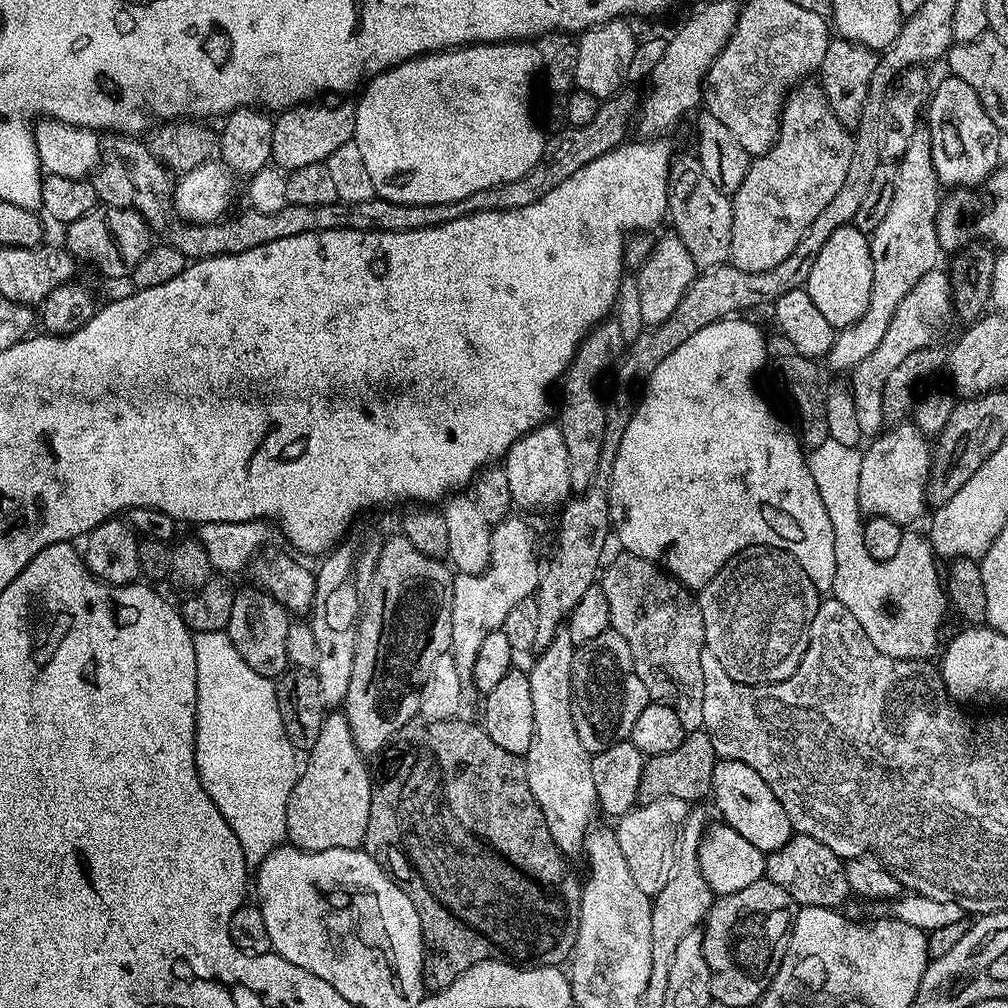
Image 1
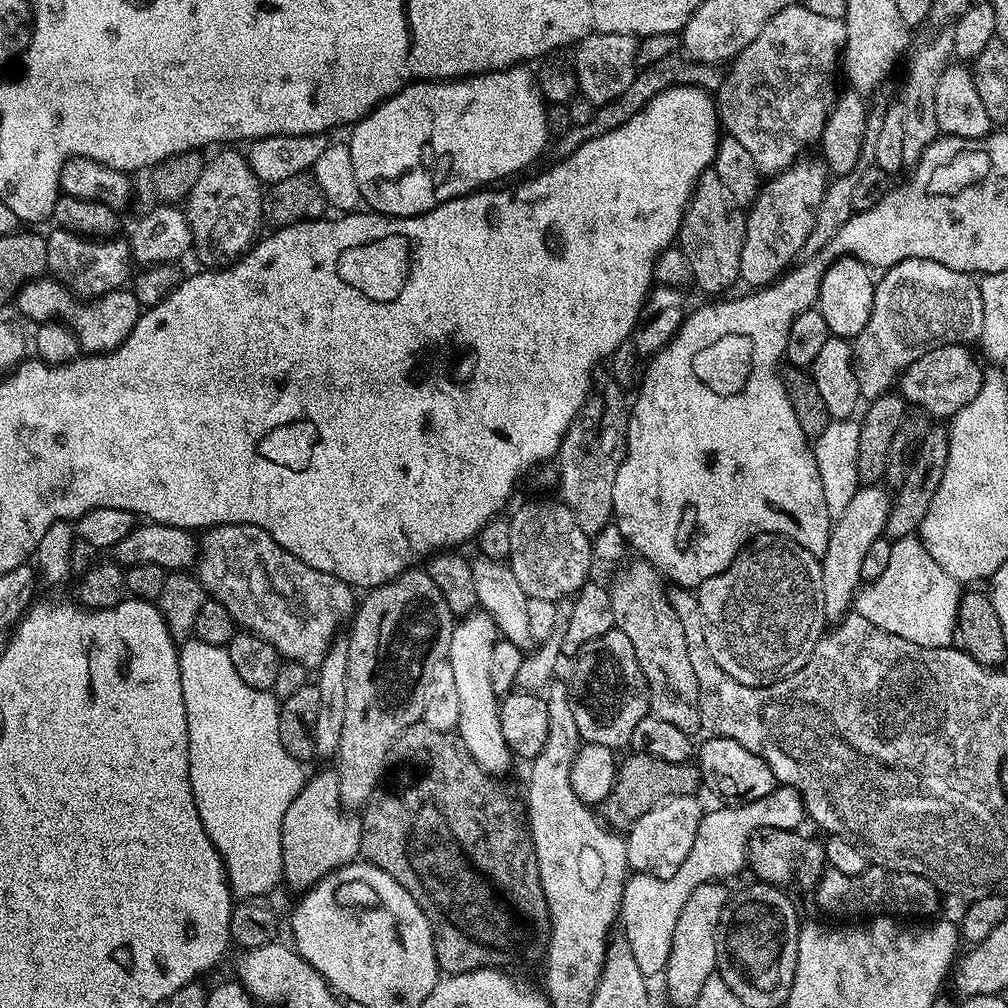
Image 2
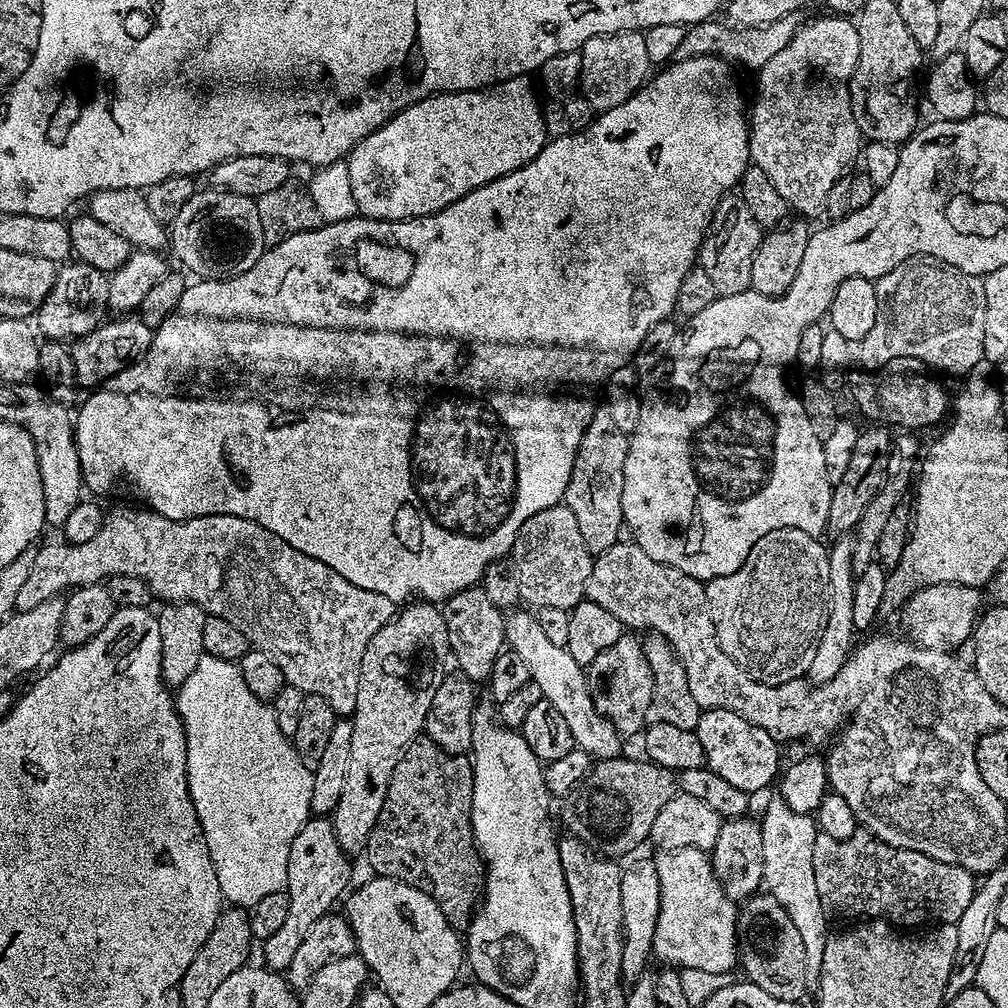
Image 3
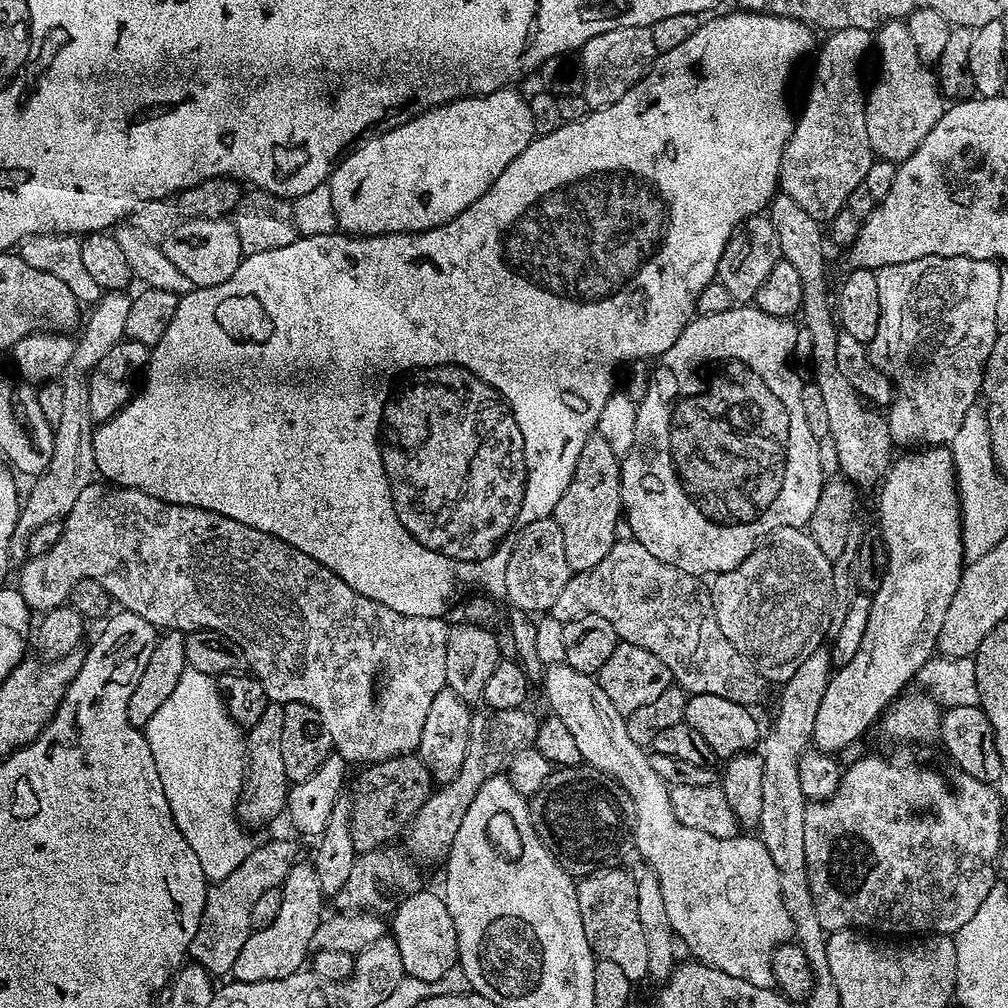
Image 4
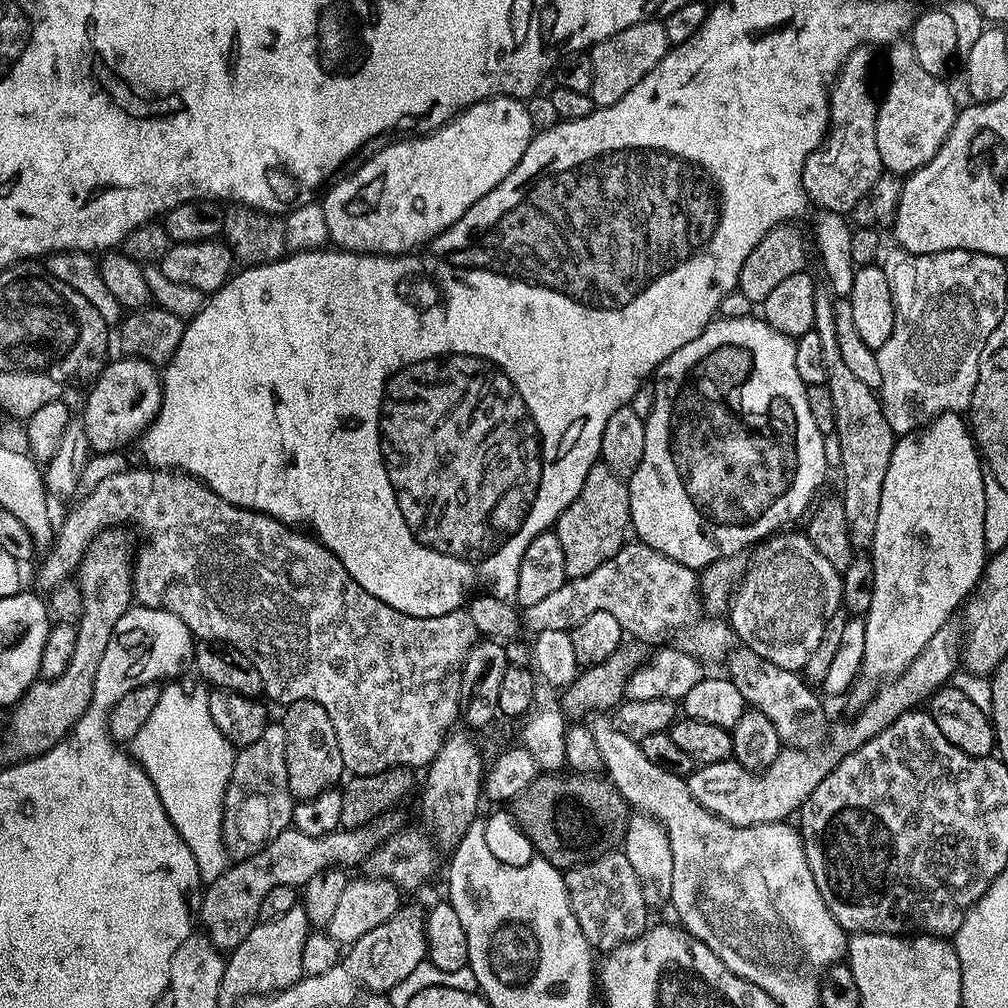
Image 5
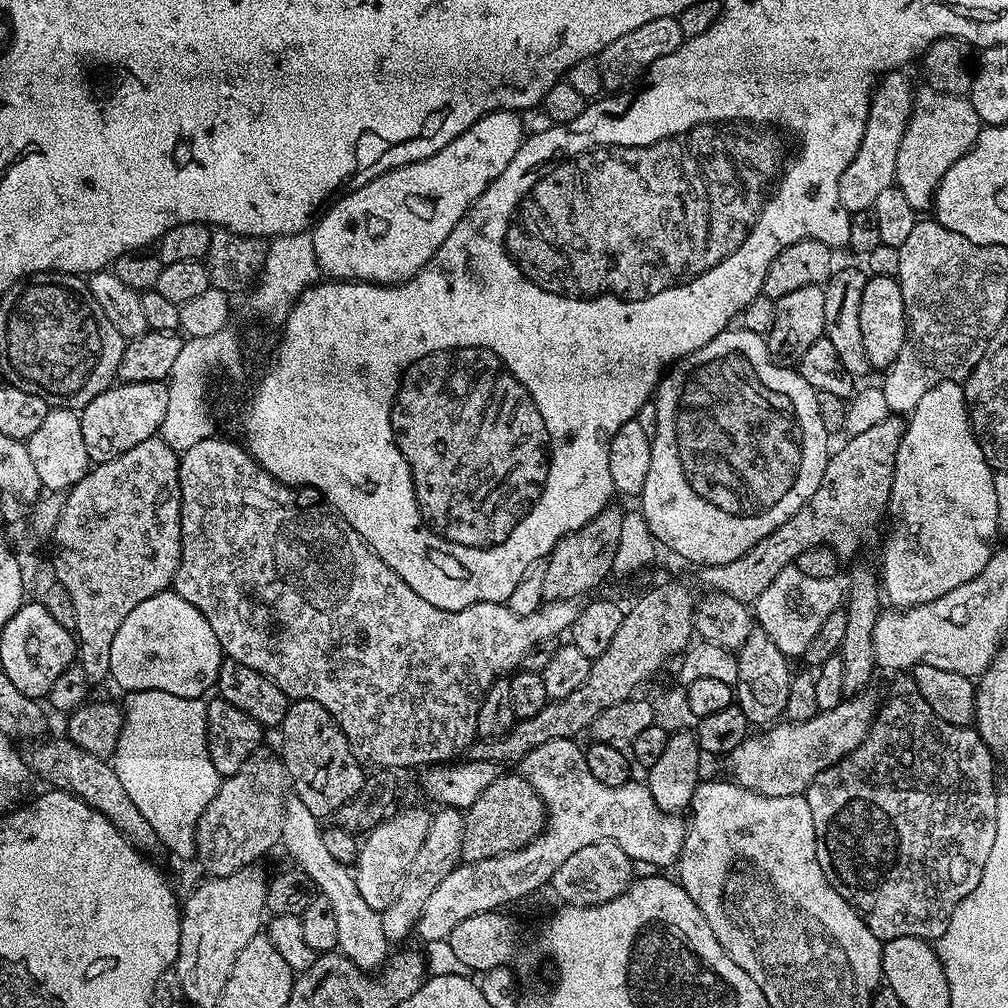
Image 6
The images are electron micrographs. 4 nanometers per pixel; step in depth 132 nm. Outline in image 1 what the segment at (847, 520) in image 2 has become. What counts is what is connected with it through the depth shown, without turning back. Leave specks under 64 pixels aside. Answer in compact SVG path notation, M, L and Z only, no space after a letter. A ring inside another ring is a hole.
M896 422L881 431L869 444L872 445L868 449L863 449L862 474L858 474L858 506L861 513L865 517L881 516L901 526L912 526L926 509L933 453L929 437L922 435L911 422Z

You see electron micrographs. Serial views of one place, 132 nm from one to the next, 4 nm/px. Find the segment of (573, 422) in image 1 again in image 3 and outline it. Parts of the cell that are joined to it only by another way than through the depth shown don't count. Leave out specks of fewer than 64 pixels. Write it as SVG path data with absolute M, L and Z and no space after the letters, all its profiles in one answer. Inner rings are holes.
M607 410L593 412L590 422L582 434L582 442L578 442L574 466L570 470L570 482L564 491L563 503L573 511L580 535L589 550L596 554L604 552L610 545L617 543L619 536L616 535L619 534L620 528L622 532L624 515L620 503L622 502L622 478L628 453L628 437L629 433L618 430L617 423L614 422L614 418L610 418Z

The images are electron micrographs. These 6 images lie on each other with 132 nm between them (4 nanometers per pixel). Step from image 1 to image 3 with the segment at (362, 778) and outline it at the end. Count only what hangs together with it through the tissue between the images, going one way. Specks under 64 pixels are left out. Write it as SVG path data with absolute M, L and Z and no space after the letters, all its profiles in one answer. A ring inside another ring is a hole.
M309 818L294 834L290 842L288 869L286 870L286 895L288 909L286 919L281 928L270 934L270 938L262 941L264 948L263 963L271 971L283 973L290 966L298 946L302 946L302 938L306 938L306 930L318 922L322 915L333 911L332 903L345 895L344 887L352 876L352 868L348 865L349 857L341 851L332 830L332 821L328 818ZM344 892L344 893L343 893Z

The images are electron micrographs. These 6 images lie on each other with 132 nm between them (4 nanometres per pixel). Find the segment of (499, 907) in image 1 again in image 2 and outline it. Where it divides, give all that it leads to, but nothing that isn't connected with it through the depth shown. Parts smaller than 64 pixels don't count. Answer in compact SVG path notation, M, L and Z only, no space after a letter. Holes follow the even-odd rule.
M417 722L411 724L404 733L396 740L392 747L394 767L391 769L392 781L388 784L388 792L381 791L363 809L362 812L362 846L360 847L363 859L367 863L375 864L394 882L398 882L418 902L418 906L426 914L426 918L432 927L432 937L436 947L436 961L440 966L441 973L455 974L458 972L473 972L479 968L503 969L504 964L516 964L519 960L545 959L548 950L548 933L550 921L548 919L548 902L544 897L544 890L540 885L539 868L536 865L536 852L532 848L532 838L526 827L525 817L522 815L522 808L516 805L514 797L508 793L504 784L499 784L493 773L485 772L466 750L466 742L455 731L443 732L434 730L428 724Z

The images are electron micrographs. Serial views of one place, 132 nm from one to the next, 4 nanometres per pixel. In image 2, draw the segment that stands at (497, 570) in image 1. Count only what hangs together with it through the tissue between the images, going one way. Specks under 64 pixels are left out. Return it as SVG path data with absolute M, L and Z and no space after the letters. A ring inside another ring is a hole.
M477 610L461 619L453 627L447 662L454 670L454 682L458 685L459 713L458 734L466 742L466 750L485 772L501 774L514 763L514 757L500 721L501 697L494 694L490 679L491 652L498 639L496 624L487 612Z

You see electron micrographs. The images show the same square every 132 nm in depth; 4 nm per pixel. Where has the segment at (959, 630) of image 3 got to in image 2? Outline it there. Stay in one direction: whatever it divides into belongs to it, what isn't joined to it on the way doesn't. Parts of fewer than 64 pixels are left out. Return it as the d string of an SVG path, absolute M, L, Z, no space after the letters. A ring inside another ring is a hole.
M917 535L893 541L890 566L882 577L865 583L854 601L855 613L887 633L927 648L949 647L956 636L962 586L945 572Z

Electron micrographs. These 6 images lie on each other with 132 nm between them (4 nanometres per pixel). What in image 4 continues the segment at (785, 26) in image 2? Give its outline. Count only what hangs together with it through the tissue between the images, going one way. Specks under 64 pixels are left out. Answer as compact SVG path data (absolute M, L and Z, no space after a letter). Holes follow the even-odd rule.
M857 28L838 30L815 53L816 77L808 88L808 101L798 112L792 136L784 145L779 187L794 198L815 220L831 222L848 203L854 186L864 182L874 153L866 134L866 84L860 81L860 60L868 56L862 45L851 48L852 40L868 40L870 33Z

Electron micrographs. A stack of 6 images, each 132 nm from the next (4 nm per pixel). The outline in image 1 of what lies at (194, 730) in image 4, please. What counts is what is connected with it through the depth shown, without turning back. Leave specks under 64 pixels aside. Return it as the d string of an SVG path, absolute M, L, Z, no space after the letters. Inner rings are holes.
M227 631L197 632L194 642L194 662L198 666L196 695L196 769L204 792L210 794L214 806L226 818L230 830L238 834L238 848L250 866L258 866L275 848L288 839L286 802L294 790L298 775L298 753L292 747L284 729L276 697L276 684L246 666L242 654L234 650Z

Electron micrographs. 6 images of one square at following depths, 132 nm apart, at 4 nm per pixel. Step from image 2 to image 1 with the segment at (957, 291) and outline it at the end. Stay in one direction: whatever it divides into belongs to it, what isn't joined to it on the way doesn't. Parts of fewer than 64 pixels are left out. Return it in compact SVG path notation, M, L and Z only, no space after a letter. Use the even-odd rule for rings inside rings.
M933 270L922 274L918 282L898 302L898 310L890 318L874 354L866 358L851 373L852 389L850 395L853 400L853 412L858 417L858 425L864 438L875 438L880 435L886 421L882 414L882 386L886 386L886 378L908 357L914 350L931 348L937 343L940 331L954 320L954 301L952 298L952 282L947 271Z

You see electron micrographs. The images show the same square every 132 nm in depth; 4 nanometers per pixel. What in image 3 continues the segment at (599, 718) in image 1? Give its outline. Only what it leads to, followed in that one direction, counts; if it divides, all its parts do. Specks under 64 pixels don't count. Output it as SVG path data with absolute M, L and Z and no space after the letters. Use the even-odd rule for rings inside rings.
M625 634L618 638L612 646L602 650L594 662L586 666L588 678L588 694L592 699L592 706L599 716L604 716L611 722L614 730L620 733L621 737L628 738L632 728L643 729L646 724L646 710L650 706L650 698L654 690L654 678L652 677L652 662L649 653L639 639L635 640L635 635Z

